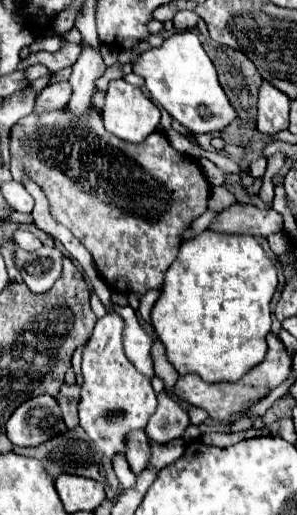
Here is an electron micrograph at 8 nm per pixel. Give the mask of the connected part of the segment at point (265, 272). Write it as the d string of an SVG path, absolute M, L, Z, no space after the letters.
M205 229L201 235L185 241L179 249L177 259L173 261L173 265L167 269L165 273L165 285L163 285L163 293L159 295L157 303L153 305L151 311L151 325L155 327L157 337L163 341L165 349L167 349L167 357L173 363L173 367L179 371L179 375L187 375L187 373L197 373L203 381L207 383L221 383L221 381L239 381L249 369L253 369L255 365L259 365L265 359L267 353L267 343L265 337L271 331L271 297L277 289L277 263L265 253L265 249L257 243L255 237L251 235L229 235L229 233L219 233L219 231L211 231Z

